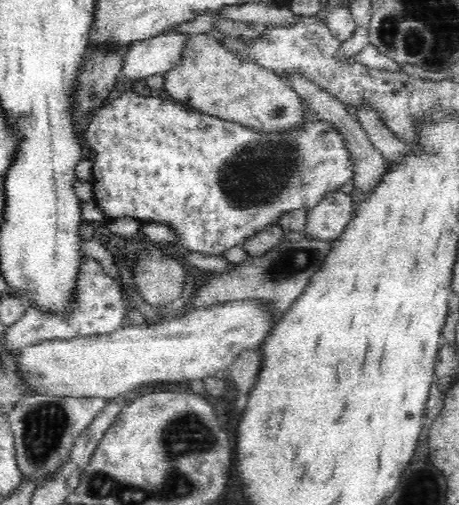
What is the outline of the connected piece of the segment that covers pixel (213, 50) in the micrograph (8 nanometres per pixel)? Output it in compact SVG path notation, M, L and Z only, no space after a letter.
M208 33L190 36L179 64L164 73L164 89L173 102L183 102L197 114L234 122L259 134L281 135L295 130L305 126L309 115L286 78L231 53Z

